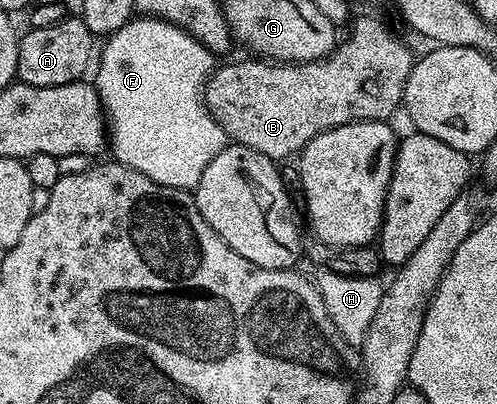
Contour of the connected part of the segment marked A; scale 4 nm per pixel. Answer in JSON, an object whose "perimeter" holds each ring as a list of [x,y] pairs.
{"perimeter":[[[66,17],[52,27],[25,30],[19,36],[19,43],[16,79],[26,85],[49,87],[74,83],[83,80],[94,63],[94,37],[79,17]]]}

